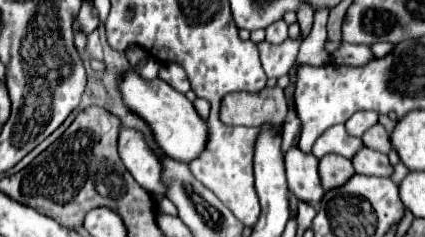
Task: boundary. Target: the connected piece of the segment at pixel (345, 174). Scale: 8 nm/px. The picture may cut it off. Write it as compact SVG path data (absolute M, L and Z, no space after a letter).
M325 155L319 161L319 177L325 191L343 187L353 175L355 175L355 169L351 161L343 159L341 155Z

